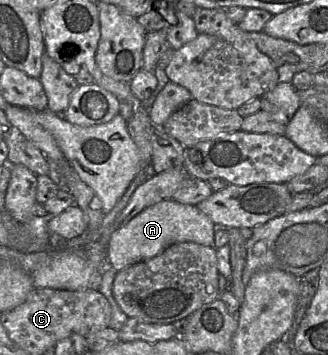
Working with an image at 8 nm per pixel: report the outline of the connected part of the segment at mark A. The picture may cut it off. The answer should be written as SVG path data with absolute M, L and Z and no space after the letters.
M163 200L138 213L115 230L108 243L108 260L118 272L134 263L153 258L175 243L194 242L214 247L215 225L196 205Z

